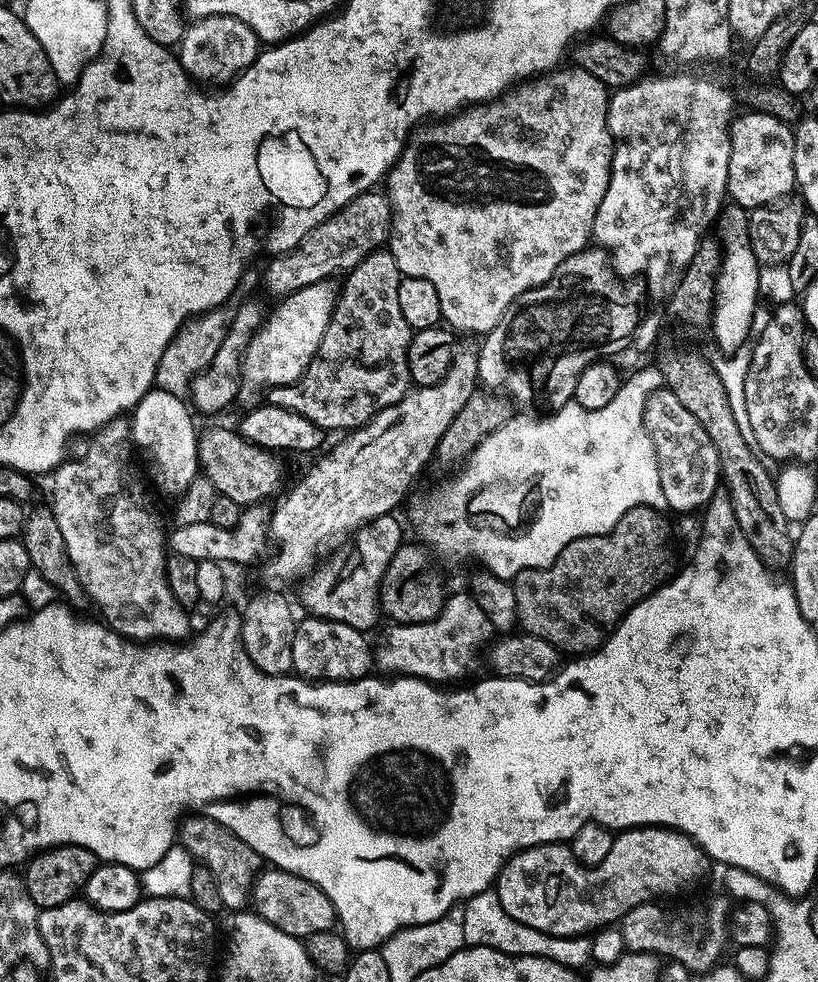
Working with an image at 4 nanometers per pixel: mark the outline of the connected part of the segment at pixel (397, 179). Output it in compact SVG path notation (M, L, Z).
M575 66L561 67L543 74L537 74L507 91L487 104L473 104L455 116L425 123L409 135L404 153L396 160L393 168L386 172L386 195L392 203L392 235L390 251L394 262L398 262L401 277L426 278L434 290L438 290L438 302L442 305L441 321L457 334L480 332L487 334L498 326L506 310L526 290L544 284L558 270L566 258L584 251L592 240L592 223L598 206L606 194L606 186L612 173L612 135L608 129L608 102L610 89L594 74Z

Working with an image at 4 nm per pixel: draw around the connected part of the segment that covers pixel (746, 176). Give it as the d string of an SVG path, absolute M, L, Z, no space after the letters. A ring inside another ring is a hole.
M751 110L733 119L730 134L730 170L728 191L731 203L745 210L767 208L793 195L796 188L794 174L794 128L768 112Z

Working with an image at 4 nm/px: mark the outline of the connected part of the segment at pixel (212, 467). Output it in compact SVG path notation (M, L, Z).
M216 426L213 430L203 431L198 441L198 460L203 475L210 478L217 493L232 497L241 508L259 505L260 501L281 491L281 459L268 449L246 442L233 427Z

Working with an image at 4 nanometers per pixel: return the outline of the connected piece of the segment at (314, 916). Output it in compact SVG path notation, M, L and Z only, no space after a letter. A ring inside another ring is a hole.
M269 867L259 873L251 884L250 904L257 916L297 938L307 938L310 934L319 932L331 932L337 923L336 911L330 898L326 898L326 894L322 894L318 886L284 872L281 868Z

